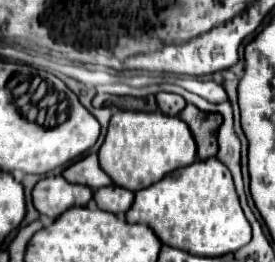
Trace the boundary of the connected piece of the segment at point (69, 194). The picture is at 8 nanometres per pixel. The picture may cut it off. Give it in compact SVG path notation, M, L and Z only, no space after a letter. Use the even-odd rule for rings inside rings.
M54 175L36 183L32 199L38 213L56 219L70 207L84 207L92 199L92 189L68 183L62 175Z

